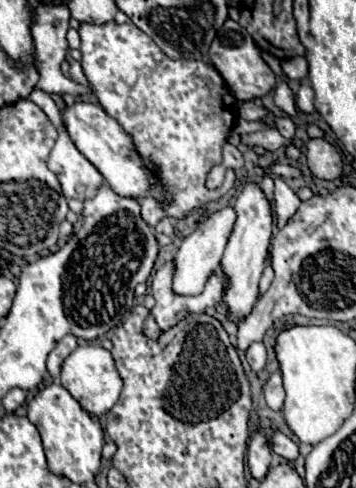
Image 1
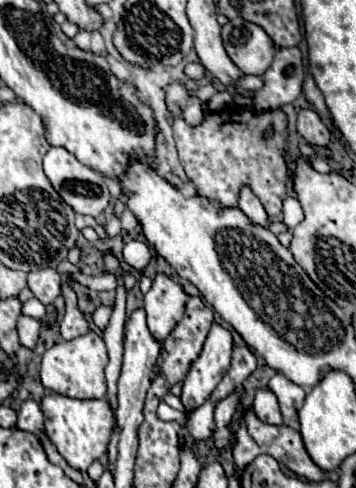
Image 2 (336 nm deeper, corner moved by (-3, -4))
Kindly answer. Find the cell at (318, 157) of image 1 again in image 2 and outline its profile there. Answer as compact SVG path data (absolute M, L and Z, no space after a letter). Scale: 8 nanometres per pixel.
M300 110L298 112L298 134L312 146L326 146L330 142L330 130L324 126L320 116L314 110Z

